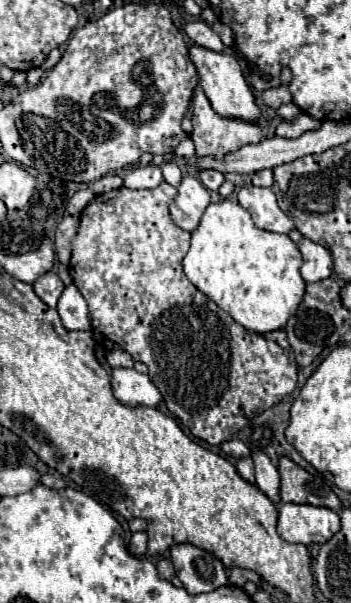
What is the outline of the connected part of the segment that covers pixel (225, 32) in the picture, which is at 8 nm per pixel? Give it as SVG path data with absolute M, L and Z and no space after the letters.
M215 21L213 25L211 25L217 33L219 33L219 37L221 37L221 41L229 47L229 45L233 45L233 41L235 41L235 35L233 35L233 31L231 31L231 27L227 27L225 23L221 23L221 21Z

